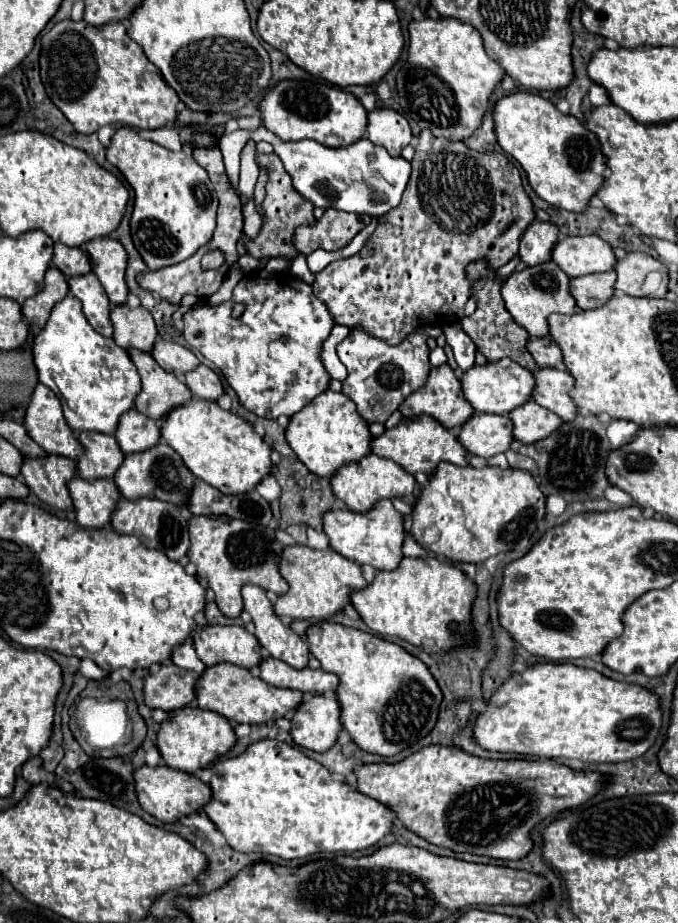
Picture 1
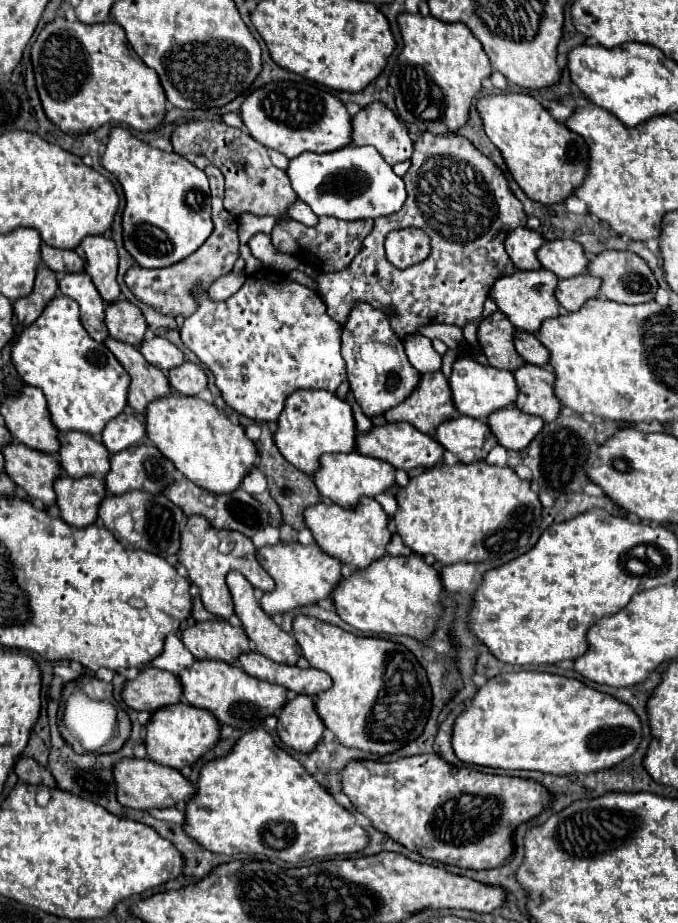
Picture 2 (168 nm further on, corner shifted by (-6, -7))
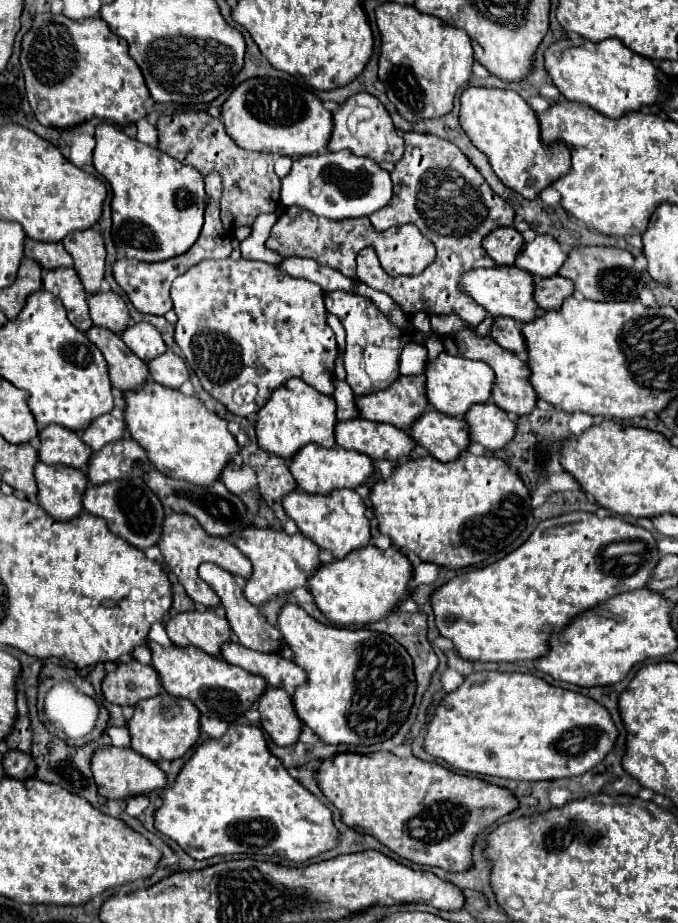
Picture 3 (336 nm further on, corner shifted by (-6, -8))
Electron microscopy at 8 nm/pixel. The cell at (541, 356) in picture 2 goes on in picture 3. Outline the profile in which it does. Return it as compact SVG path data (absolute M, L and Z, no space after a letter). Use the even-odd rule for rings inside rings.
M494 317L492 339L500 347L504 347L504 349L508 349L508 351L512 351L512 353L516 353L520 357L526 357L526 341L524 341L524 335L522 335L522 331L520 331L520 327L516 325L514 319Z

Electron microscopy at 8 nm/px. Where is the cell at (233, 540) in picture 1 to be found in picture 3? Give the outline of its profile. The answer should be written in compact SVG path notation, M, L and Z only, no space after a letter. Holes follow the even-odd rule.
M170 513L166 517L166 521L164 521L164 535L162 535L160 543L158 543L158 549L162 551L162 555L164 555L170 571L178 575L178 581L184 585L188 597L194 603L204 605L206 609L218 607L220 605L220 597L212 591L212 587L208 587L208 583L204 583L198 577L196 565L208 561L208 563L214 563L214 565L226 569L228 573L240 575L244 579L248 579L248 575L252 573L252 563L238 551L236 545L232 545L228 539L220 539L220 537L208 535L204 531L204 527L200 527L198 519L194 519L190 515L184 515L184 513Z

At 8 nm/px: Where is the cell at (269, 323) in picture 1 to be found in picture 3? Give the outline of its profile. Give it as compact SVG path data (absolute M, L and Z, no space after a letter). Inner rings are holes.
M202 261L172 283L172 301L178 315L174 339L182 349L186 363L198 375L202 387L234 415L254 417L272 397L272 391L294 377L306 381L324 395L334 393L334 371L340 349L334 331L326 323L324 291L316 283L294 279L264 261ZM246 383L256 385L258 393L254 401L236 405L232 395Z

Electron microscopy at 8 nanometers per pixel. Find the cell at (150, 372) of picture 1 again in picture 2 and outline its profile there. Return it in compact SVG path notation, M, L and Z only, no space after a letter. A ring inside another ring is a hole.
M108 336L104 340L104 344L130 376L128 404L136 412L144 414L148 402L170 394L168 378L164 376L164 372L156 370L152 364L148 364L144 360L144 356L138 352L138 348L134 348L132 344L126 344L126 342L118 342L112 336Z

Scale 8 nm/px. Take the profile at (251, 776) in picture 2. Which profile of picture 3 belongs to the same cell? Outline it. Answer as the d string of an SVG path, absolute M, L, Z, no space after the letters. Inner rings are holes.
M232 725L220 739L204 741L182 767L176 783L162 791L162 807L158 807L154 819L156 829L174 839L194 859L244 853L278 855L294 863L304 863L340 843L332 811L288 773L284 763L270 753L262 729L254 725Z

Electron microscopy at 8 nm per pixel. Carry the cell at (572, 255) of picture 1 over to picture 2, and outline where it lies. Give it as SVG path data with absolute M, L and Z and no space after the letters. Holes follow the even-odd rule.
M550 240L544 242L538 252L538 262L544 270L552 270L558 278L572 278L586 274L588 258L584 256L584 250L574 240Z

